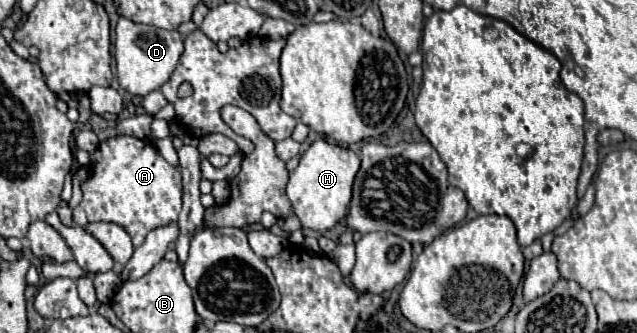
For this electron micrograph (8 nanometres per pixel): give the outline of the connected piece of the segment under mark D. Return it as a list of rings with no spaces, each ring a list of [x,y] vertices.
[[[125,17],[117,23],[115,35],[115,61],[117,61],[117,77],[119,85],[131,95],[147,95],[159,89],[171,77],[181,53],[183,53],[183,37],[179,31],[167,31],[153,25],[133,23]]]

